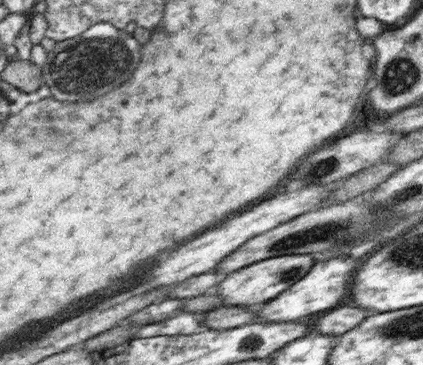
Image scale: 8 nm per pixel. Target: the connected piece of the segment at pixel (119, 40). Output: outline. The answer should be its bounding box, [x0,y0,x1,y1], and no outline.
[43,22,141,101]

